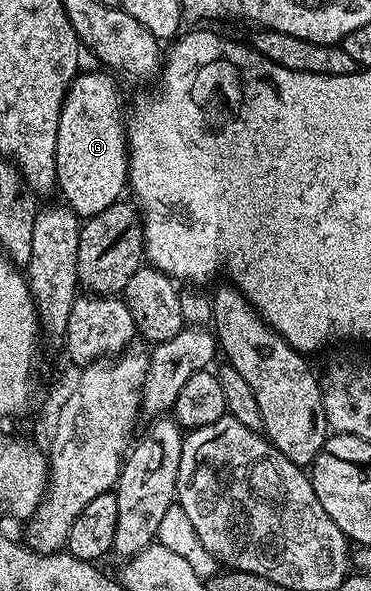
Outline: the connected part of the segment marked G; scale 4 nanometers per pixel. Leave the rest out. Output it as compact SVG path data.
M82 71L75 77L74 82L71 83L70 89L66 93L65 99L62 101L60 127L56 131L56 179L58 180L56 189L59 194L62 192L63 198L61 197L61 200L64 202L66 208L72 210L80 219L95 217L96 215L100 215L100 211L112 207L123 196L124 188L128 183L128 142L124 128L124 113L122 117L122 97L118 94L117 83L113 81L115 78L111 76L109 72L101 72L102 73L86 73L86 71Z

